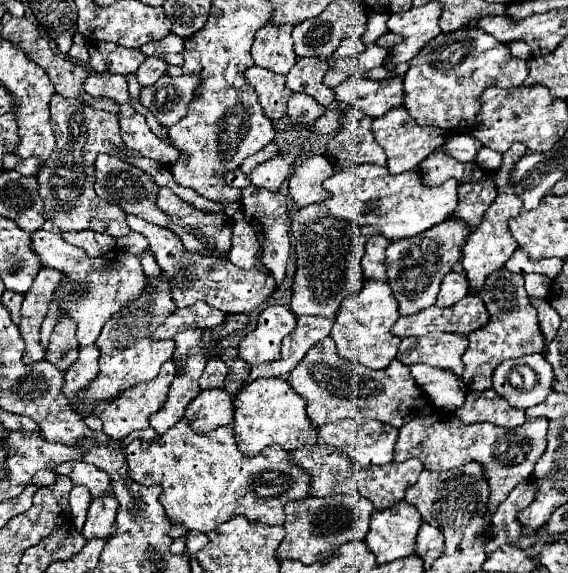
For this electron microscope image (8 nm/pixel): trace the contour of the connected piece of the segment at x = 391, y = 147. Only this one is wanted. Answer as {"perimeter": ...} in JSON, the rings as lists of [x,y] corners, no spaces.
{"perimeter":[[[401,108],[401,110],[393,110],[393,114],[385,114],[385,118],[374,119],[373,136],[387,154],[389,172],[401,174],[405,170],[417,168],[421,160],[425,160],[435,148],[439,148],[441,140],[445,140],[445,130],[419,126],[417,122],[413,122],[413,118],[409,118],[407,110]]]}

